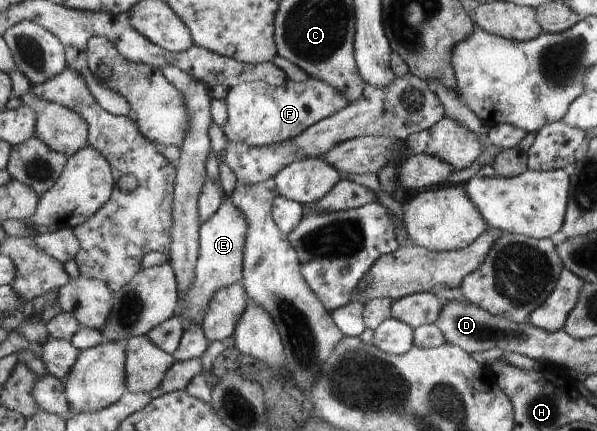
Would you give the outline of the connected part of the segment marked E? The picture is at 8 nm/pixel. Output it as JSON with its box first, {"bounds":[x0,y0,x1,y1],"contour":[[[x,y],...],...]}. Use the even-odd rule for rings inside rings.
{"bounds":[181,196,249,327],"contour":[[[227,196],[221,204],[219,211],[209,219],[202,222],[200,227],[200,254],[195,267],[195,283],[185,293],[183,299],[183,311],[181,321],[186,327],[199,323],[204,319],[203,313],[210,309],[209,303],[215,297],[217,291],[233,284],[241,283],[244,278],[245,267],[245,243],[247,243],[247,231],[249,223],[241,209]]]}

